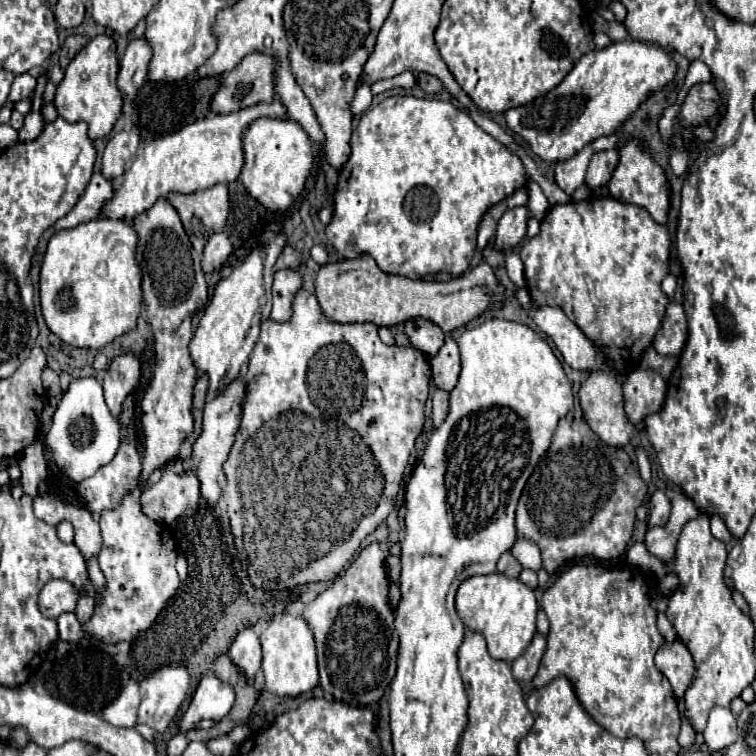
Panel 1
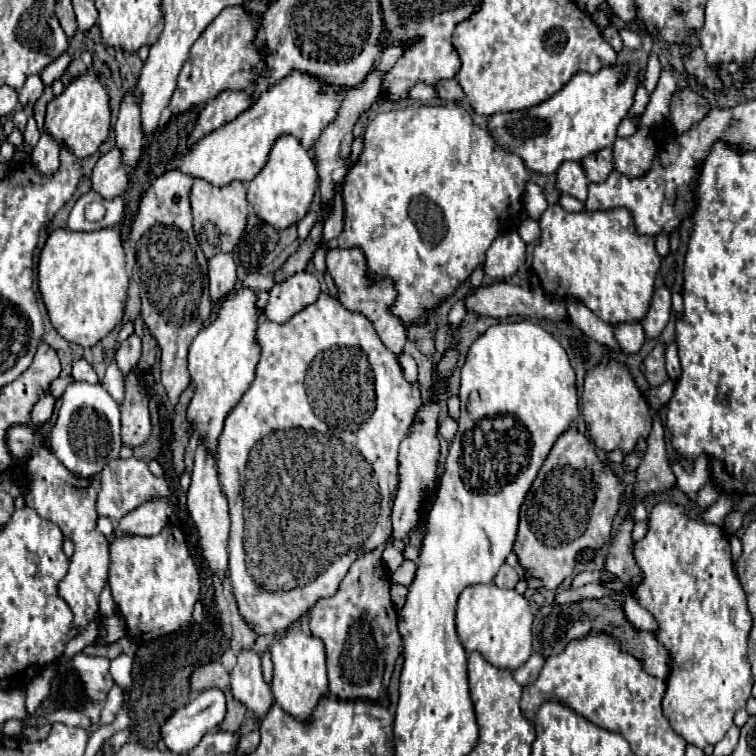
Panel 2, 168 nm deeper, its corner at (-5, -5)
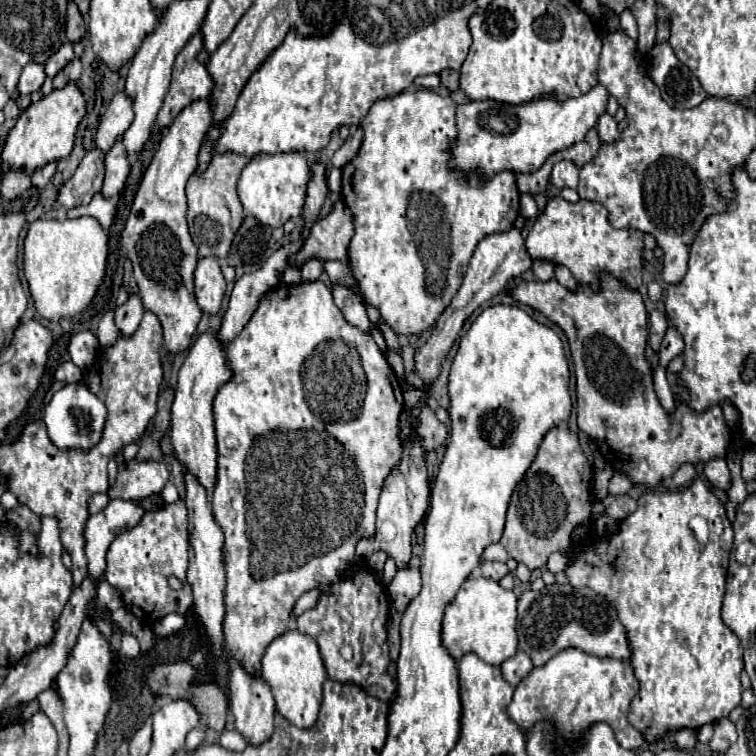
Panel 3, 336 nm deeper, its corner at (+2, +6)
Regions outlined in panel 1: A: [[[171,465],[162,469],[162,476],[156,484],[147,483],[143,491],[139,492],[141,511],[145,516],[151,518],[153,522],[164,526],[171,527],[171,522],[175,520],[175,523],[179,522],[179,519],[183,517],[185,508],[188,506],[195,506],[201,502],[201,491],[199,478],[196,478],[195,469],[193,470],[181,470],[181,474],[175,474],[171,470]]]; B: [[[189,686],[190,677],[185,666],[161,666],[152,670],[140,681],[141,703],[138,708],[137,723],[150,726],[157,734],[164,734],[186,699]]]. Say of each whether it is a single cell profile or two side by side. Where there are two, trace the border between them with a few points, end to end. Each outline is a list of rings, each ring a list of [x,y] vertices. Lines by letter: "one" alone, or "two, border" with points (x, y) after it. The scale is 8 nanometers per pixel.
A: one
B: one

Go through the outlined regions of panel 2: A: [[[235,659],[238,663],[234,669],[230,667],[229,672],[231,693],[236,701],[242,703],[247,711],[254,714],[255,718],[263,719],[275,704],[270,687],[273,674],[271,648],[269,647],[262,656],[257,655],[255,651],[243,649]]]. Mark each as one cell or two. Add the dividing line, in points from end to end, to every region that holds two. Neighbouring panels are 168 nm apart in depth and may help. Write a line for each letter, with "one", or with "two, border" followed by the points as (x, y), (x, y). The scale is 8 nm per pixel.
A: two, border (261, 656), (262, 677), (269, 684)

